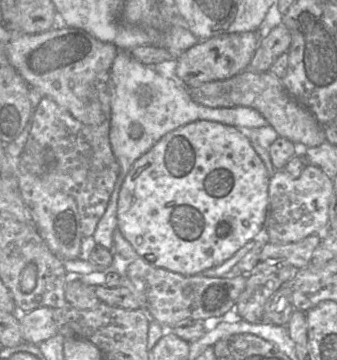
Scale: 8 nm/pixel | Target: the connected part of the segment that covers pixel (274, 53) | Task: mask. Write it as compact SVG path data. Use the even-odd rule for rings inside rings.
M281 24L260 40L247 70L268 72L279 56L287 53L291 45L291 35L284 24Z

